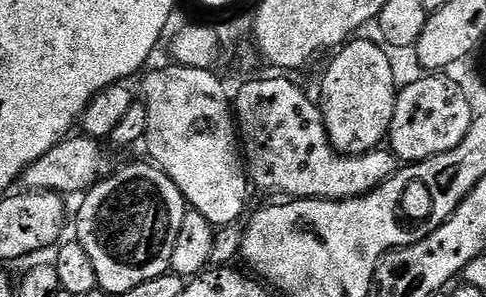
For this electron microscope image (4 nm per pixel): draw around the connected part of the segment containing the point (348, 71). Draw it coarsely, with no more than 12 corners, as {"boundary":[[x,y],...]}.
{"boundary":[[348,41],[323,74],[341,155],[382,147],[397,93],[378,41]]}

